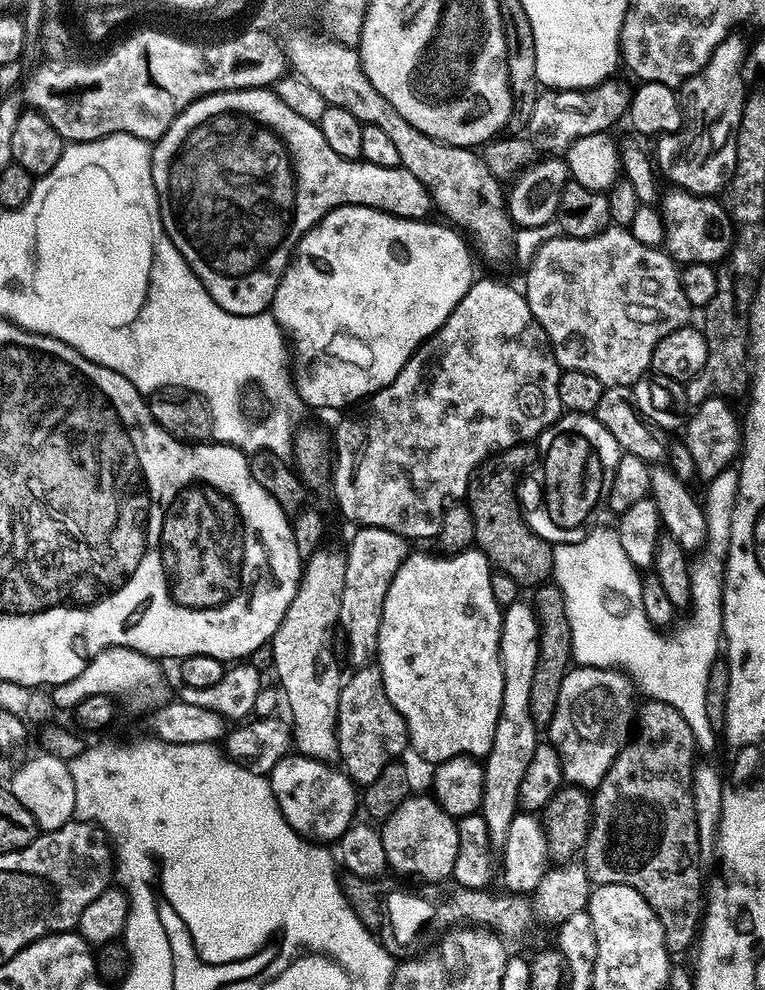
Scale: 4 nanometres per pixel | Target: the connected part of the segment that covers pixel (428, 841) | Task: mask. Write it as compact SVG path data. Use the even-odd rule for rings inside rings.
M409 794L406 802L379 825L382 846L386 850L388 868L404 876L421 876L424 880L448 880L458 859L458 823L431 795Z

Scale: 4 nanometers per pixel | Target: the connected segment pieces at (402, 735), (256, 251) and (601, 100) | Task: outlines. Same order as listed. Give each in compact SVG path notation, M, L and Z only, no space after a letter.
M371 662L362 668L355 669L351 674L353 676L349 680L347 677L343 681L338 698L336 733L338 734L338 750L340 751L339 763L353 782L360 786L367 786L370 782L374 782L374 778L378 778L378 774L382 774L382 770L386 770L388 764L400 758L404 751L406 753L409 751L410 741L408 727L402 714L398 714L398 710L392 705L386 694L386 686L382 682L379 667Z
M271 87L215 92L186 106L186 110L182 110L182 114L175 116L172 125L163 132L159 140L155 141L152 148L152 177L154 178L154 190L158 194L160 203L160 217L164 233L170 238L170 242L174 242L178 254L182 254L182 258L186 258L190 270L200 279L202 286L210 294L210 298L214 298L214 302L218 302L218 306L222 306L222 310L235 316L256 316L260 312L271 309L272 299L278 290L278 282L284 276L288 262L291 260L293 252L296 251L296 243L315 224L320 223L320 219L330 210L334 210L338 206L357 204L367 208L377 208L398 218L423 220L429 215L427 212L431 213L434 208L428 188L422 186L422 182L418 182L418 178L414 178L414 174L410 174L410 170L401 167L374 166L361 159L338 158L338 154L334 154L334 150L330 150L326 138L322 138L319 123L294 114L294 110L290 110L290 106L286 106L286 102L282 102L282 98L278 98L278 94Z
M616 80L604 81L598 87L588 89L545 89L535 100L534 110L528 119L526 136L537 151L544 154L558 154L580 137L590 133L609 131L612 124L627 113L630 99L629 89L620 86Z

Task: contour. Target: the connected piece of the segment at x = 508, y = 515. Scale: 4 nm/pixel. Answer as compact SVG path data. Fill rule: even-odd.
M531 443L515 444L489 455L477 466L468 484L466 503L474 514L476 531L475 547L484 553L484 557L493 569L510 574L522 586L539 586L552 576L554 563L553 545L530 530L520 510L518 488L516 492L516 468L524 468L534 460L534 448Z

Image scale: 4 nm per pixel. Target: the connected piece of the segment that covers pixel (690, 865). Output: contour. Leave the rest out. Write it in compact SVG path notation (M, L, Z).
M658 698L639 707L638 731L594 789L592 825L582 863L593 885L634 886L658 914L669 953L695 945L702 924L700 843L694 818L692 769L698 749L686 718Z

